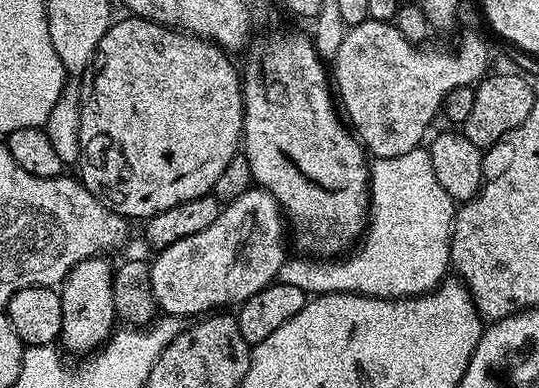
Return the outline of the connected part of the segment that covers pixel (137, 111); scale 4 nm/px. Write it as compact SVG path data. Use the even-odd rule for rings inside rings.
M125 16L111 21L108 32L98 45L98 51L88 67L88 76L82 80L82 107L80 108L80 156L77 165L82 166L80 181L98 197L99 202L109 206L127 220L142 218L149 220L154 214L164 212L168 208L176 208L176 204L184 204L188 200L196 200L200 196L211 193L216 179L228 168L228 160L232 160L239 153L242 142L242 80L237 69L230 67L225 53L214 43L204 38L197 38L195 34L188 34L181 30L172 30L169 26L161 26L150 22L146 18Z

